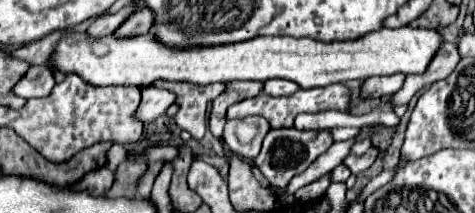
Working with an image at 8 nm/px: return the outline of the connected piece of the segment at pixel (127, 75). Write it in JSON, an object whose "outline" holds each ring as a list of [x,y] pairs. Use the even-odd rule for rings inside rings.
{"outline":[[[410,26],[404,28],[380,28],[370,32],[358,40],[348,42],[320,42],[312,38],[288,38],[288,36],[258,36],[252,40],[236,42],[236,44],[220,44],[220,46],[196,46],[196,48],[176,48],[166,46],[156,40],[152,32],[142,36],[118,38],[104,36],[92,38],[88,32],[68,32],[56,44],[48,64],[50,68],[62,74],[78,74],[90,86],[148,86],[156,80],[172,80],[172,82],[194,82],[194,84],[212,84],[212,82],[234,82],[234,80],[260,80],[266,82],[270,78],[286,78],[296,82],[300,88],[320,88],[330,86],[334,82],[346,80],[362,80],[362,76],[390,76],[396,72],[402,74],[424,74],[428,64],[432,62],[436,50],[442,46],[444,38],[438,30],[414,30]]]}

